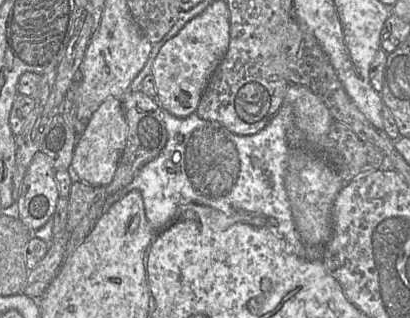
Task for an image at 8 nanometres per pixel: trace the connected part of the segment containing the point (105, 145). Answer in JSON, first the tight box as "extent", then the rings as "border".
{"extent":[70,96,128,186],"border":[[[109,96],[89,119],[84,132],[78,136],[70,166],[73,176],[93,186],[108,186],[126,145],[128,125],[122,100]]]}

